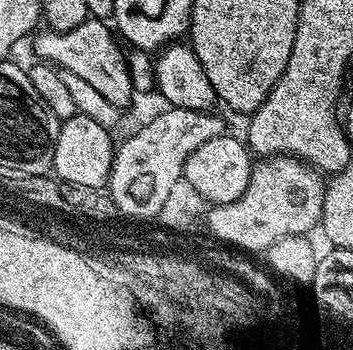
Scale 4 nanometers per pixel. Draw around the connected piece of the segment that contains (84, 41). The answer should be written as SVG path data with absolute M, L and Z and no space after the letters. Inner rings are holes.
M88 19L80 23L80 27L72 27L72 31L67 33L45 32L39 32L33 38L34 49L42 56L39 58L53 63L58 69L67 69L80 75L80 79L86 80L91 87L96 87L96 91L100 91L100 95L104 95L108 103L119 107L125 107L129 103L130 96L134 93L134 81L130 78L130 65L126 62L125 55L122 54L123 46L115 30L107 22Z

